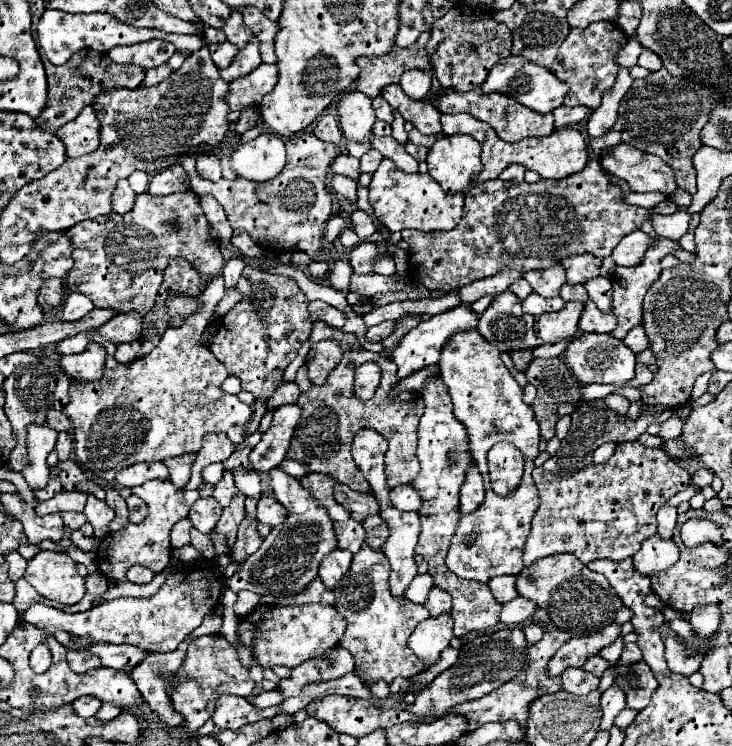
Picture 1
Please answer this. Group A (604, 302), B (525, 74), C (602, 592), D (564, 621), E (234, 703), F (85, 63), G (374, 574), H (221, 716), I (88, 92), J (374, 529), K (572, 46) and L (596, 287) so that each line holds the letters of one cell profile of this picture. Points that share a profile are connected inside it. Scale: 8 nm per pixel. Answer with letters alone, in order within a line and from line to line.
A L
B
C D
E H
F I
G
J
K

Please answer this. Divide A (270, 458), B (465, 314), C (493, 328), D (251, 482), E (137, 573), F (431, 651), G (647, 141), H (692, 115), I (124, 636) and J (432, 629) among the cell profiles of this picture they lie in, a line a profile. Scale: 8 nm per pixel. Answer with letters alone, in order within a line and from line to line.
A
B
C
D
E
F J
G H
I

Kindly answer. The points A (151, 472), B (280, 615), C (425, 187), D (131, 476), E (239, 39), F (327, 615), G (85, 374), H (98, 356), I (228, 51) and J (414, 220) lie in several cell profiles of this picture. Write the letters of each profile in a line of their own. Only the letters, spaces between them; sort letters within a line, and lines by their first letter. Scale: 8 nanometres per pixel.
A D
B F
C J
E
G H
I

